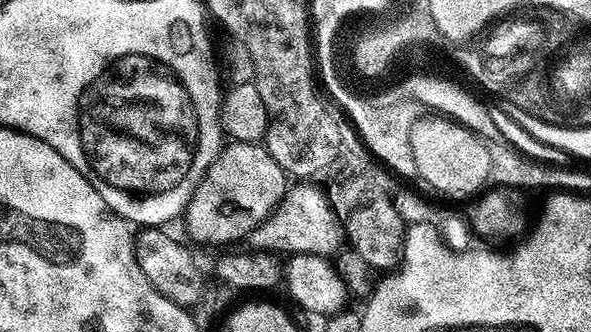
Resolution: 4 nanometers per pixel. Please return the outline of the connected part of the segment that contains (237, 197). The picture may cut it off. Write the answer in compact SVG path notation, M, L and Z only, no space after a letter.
M232 142L207 165L204 181L191 193L182 224L194 239L206 244L243 241L280 207L286 191L286 173L259 143Z

